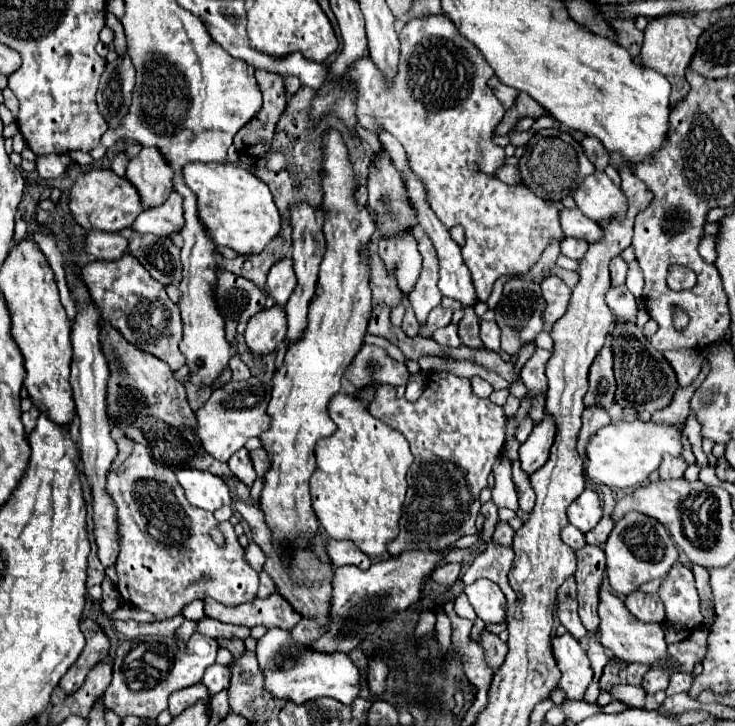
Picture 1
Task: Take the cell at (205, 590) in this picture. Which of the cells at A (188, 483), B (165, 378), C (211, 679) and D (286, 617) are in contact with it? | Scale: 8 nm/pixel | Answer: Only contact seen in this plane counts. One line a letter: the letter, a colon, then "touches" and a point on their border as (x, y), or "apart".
A: touches (186, 498)
B: touches (153, 459)
C: apart
D: touches (226, 604)

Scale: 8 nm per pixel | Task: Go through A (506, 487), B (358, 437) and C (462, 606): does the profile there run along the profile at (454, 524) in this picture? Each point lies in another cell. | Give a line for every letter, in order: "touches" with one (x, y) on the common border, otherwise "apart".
A: touches (495, 461)
B: touches (405, 473)
C: apart

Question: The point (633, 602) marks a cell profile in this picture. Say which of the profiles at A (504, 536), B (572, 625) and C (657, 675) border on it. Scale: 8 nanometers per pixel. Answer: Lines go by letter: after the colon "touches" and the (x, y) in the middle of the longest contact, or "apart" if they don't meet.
A: apart
B: apart
C: apart

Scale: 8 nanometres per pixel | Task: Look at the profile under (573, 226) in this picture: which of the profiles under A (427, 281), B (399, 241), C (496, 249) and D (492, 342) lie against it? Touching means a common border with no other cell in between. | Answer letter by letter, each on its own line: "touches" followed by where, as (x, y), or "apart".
A: apart
B: apart
C: touches (559, 224)
D: apart

